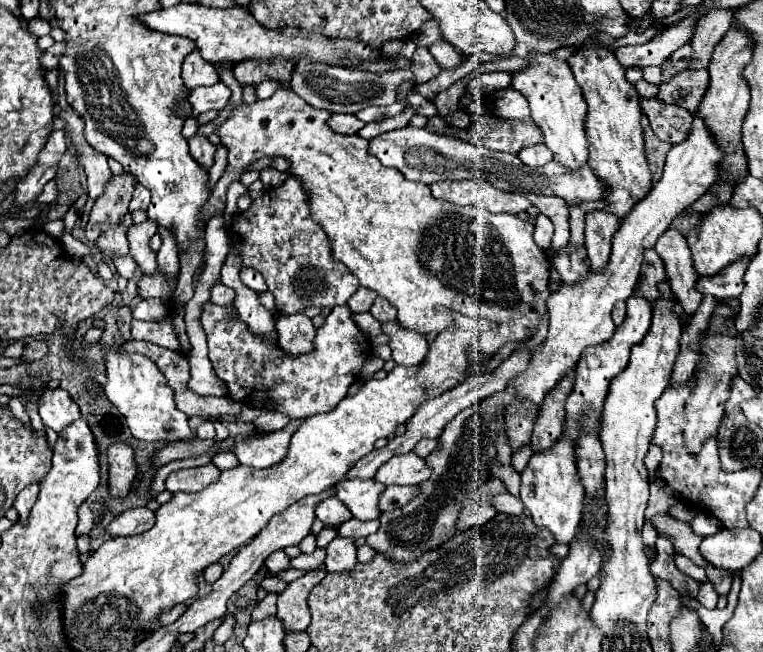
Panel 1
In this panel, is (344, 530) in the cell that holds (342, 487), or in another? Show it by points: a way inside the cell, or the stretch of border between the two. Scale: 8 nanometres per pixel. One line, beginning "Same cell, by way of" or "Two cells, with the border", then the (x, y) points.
Two cells, with the border (354, 517), (357, 520), (363, 522), (379, 519)

